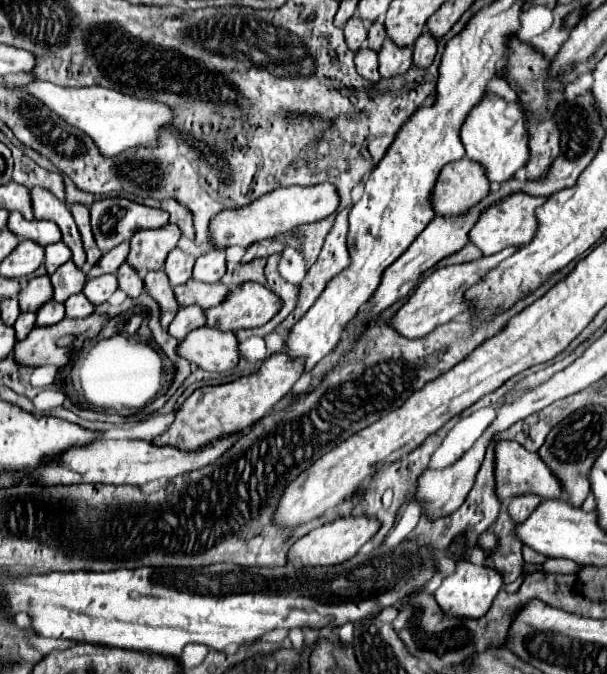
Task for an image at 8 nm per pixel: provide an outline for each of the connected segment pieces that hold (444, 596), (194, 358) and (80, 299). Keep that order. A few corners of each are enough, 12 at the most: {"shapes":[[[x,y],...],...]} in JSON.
{"shapes":[[[458,561],[434,593],[448,617],[478,619],[502,587],[494,569]],[[190,331],[180,355],[210,373],[240,361],[236,335]],[[84,293],[72,295],[66,303],[66,317],[88,317],[94,305]]]}

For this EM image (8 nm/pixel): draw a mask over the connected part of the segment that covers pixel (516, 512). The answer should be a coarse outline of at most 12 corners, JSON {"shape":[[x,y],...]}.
{"shape":[[538,495],[512,499],[510,511],[514,523],[522,525],[540,503]]}

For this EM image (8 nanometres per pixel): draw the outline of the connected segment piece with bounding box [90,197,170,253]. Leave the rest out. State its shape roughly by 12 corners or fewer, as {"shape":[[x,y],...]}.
{"shape":[[128,199],[90,207],[96,245],[106,253],[168,213]]}

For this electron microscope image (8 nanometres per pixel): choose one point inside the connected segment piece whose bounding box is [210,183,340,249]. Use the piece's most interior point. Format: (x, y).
(285, 209)

